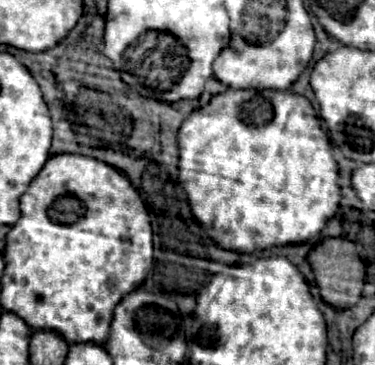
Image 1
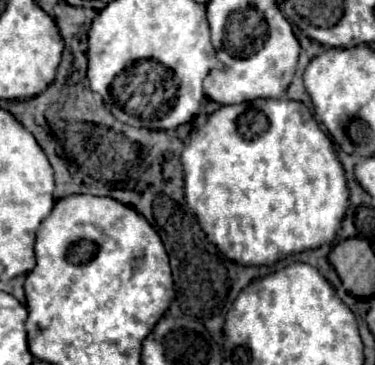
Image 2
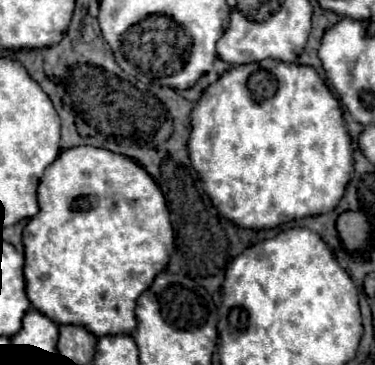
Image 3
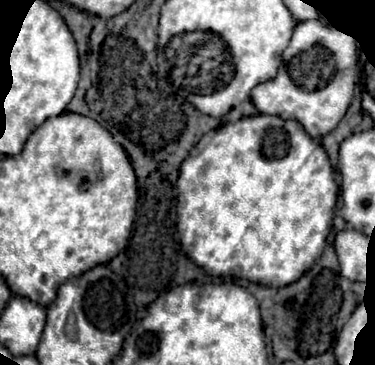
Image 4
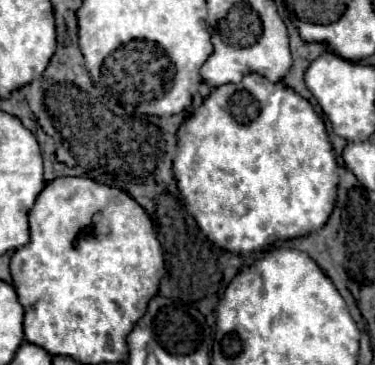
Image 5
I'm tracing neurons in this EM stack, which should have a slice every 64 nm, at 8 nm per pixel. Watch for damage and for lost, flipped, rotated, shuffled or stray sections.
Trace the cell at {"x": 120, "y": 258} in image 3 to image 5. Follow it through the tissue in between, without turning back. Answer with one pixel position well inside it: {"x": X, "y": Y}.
{"x": 93, "y": 263}

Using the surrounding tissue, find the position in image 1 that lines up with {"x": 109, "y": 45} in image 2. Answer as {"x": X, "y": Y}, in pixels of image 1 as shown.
{"x": 126, "y": 12}

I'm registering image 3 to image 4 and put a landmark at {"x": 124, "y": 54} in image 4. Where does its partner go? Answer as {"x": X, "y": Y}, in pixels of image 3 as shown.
{"x": 86, "y": 75}

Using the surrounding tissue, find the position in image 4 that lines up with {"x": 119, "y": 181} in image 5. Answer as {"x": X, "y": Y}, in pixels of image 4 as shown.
{"x": 129, "y": 148}

